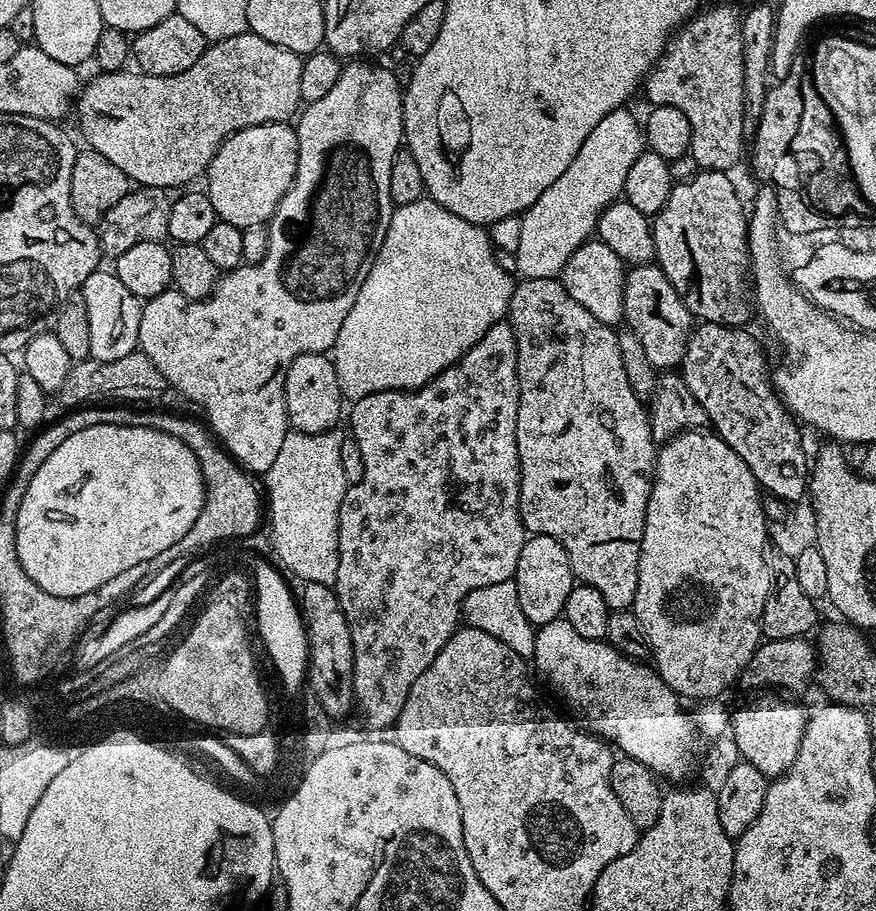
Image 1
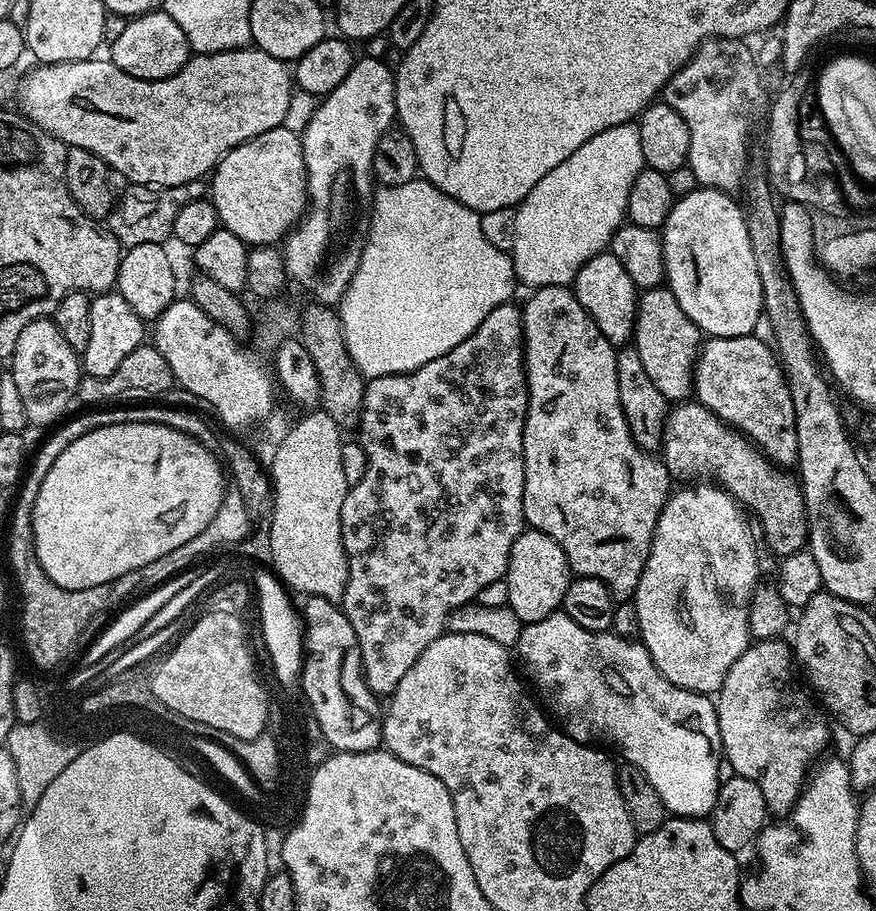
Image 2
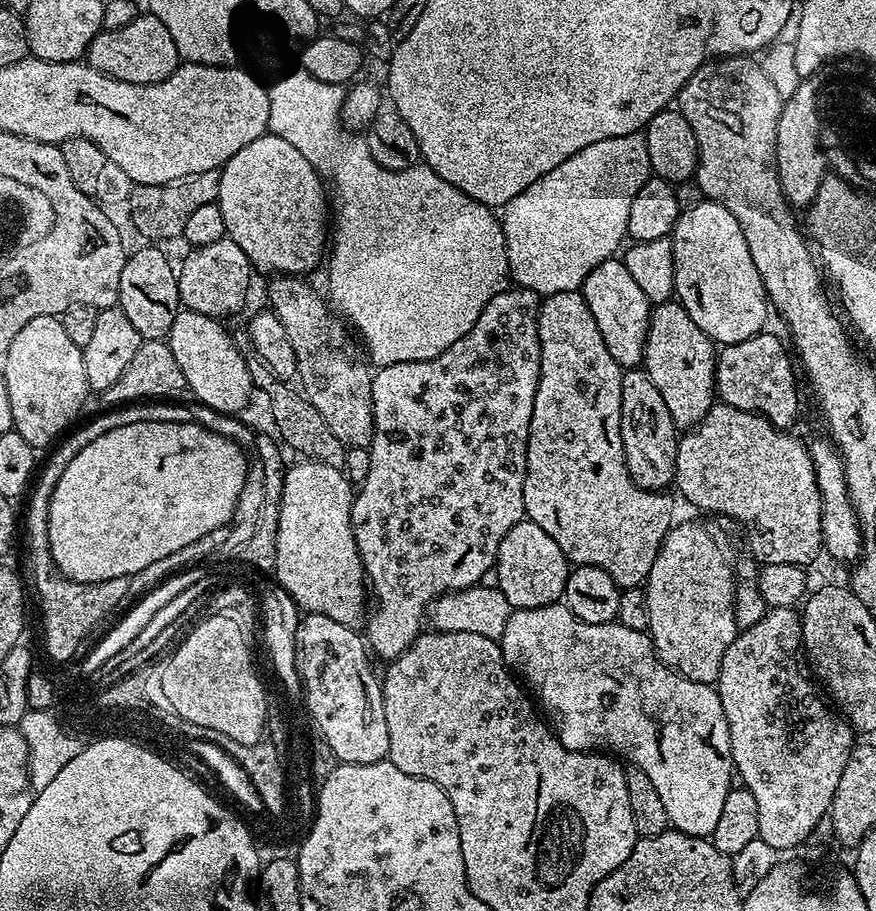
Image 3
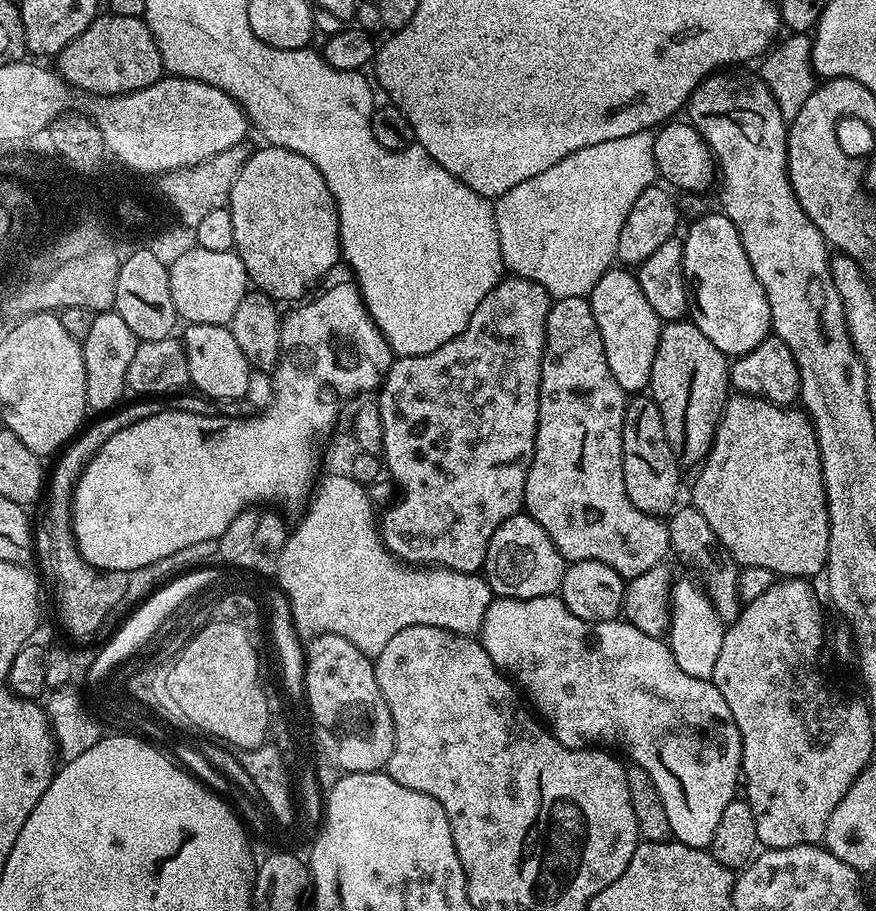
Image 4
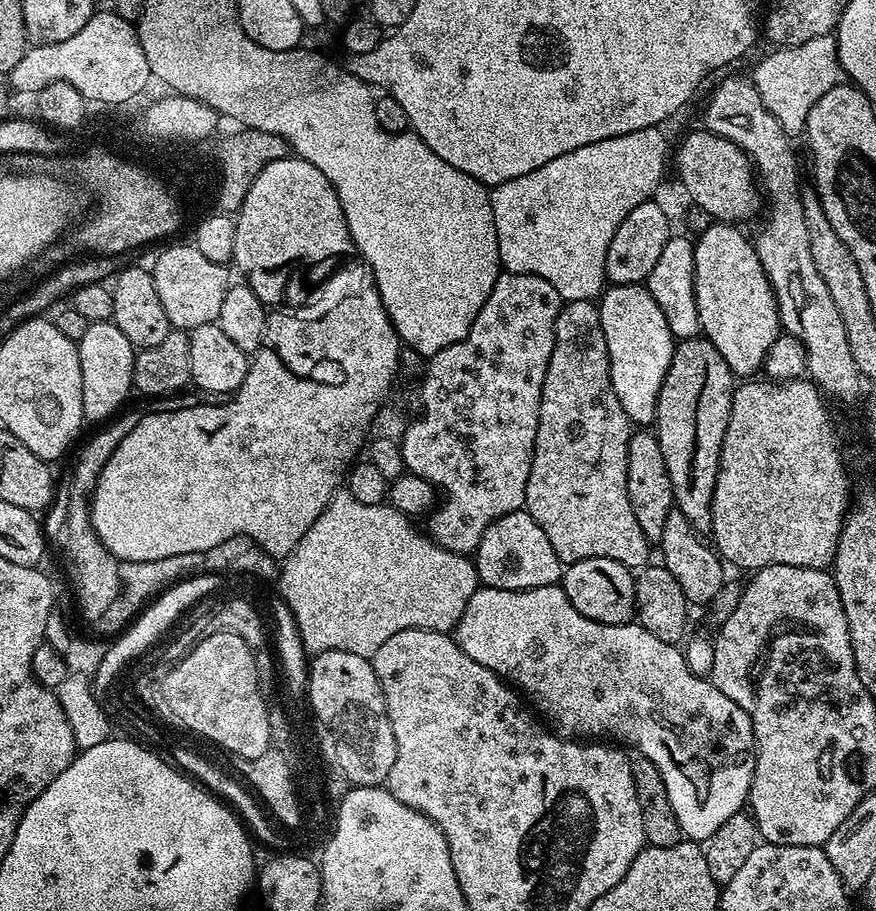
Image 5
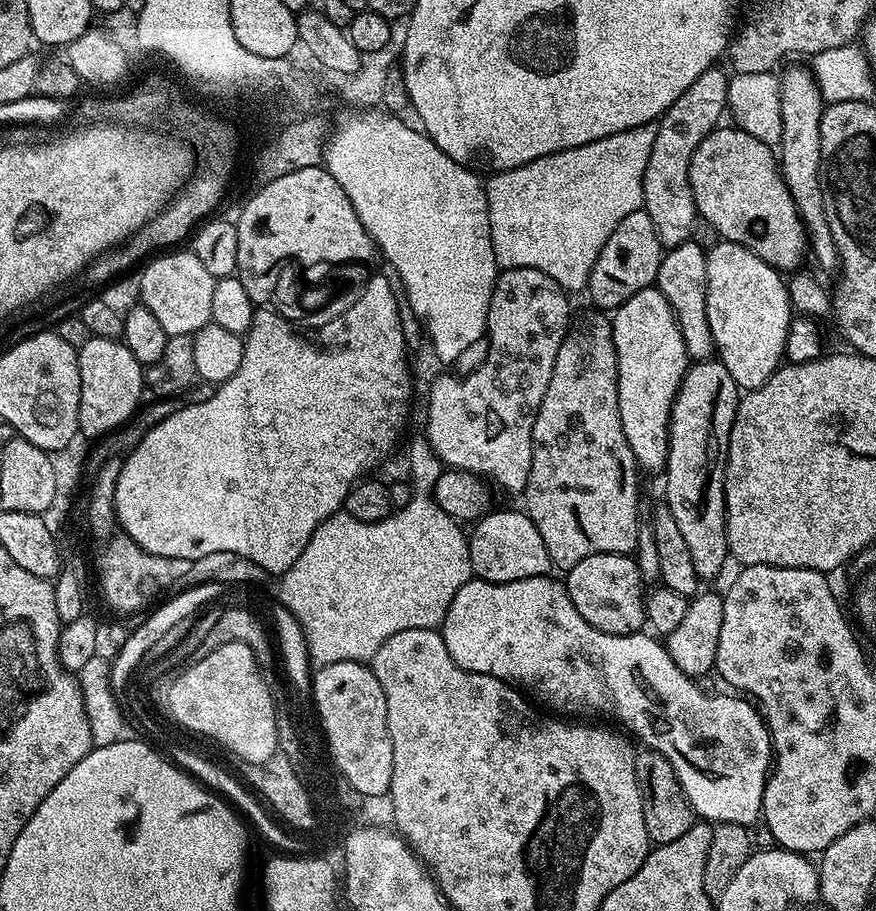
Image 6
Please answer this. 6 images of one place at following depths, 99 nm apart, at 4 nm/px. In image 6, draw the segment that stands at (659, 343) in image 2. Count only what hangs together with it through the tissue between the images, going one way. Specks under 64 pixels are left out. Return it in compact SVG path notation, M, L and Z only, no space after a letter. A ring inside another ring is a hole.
M719 358L711 360L697 360L689 363L688 373L682 378L678 394L672 403L670 410L670 422L668 423L668 460L662 469L664 475L664 496L663 503L667 504L670 514L674 514L674 522L678 522L678 531L686 546L690 550L690 558L694 558L694 570L700 576L701 581L712 580L724 568L724 563L729 563L730 553L728 550L728 539L726 538L726 494L724 493L724 479L726 478L726 466L728 465L728 443L730 442L730 430L734 426L736 407L740 404L741 393L736 387L734 378L730 378L730 370L726 370L724 363Z

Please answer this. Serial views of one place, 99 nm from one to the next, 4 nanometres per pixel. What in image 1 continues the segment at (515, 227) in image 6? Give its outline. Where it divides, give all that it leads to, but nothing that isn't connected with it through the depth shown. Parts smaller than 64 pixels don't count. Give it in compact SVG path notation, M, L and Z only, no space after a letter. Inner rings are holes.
M631 107L615 108L590 130L586 142L578 146L574 162L566 166L551 186L546 186L534 202L519 217L520 233L516 236L516 272L523 279L559 277L570 254L578 250L595 233L601 214L615 200L621 199L630 166L646 151L644 129L641 121L631 112Z

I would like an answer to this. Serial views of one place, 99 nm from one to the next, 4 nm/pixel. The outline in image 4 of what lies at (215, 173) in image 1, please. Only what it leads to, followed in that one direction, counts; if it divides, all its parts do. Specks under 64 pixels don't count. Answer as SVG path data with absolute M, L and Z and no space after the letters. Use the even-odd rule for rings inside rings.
M263 146L251 153L245 164L237 170L237 176L232 180L232 188L229 190L229 198L227 202L228 213L230 214L230 222L234 222L234 250L242 258L242 266L246 266L248 271L248 279L259 291L265 292L267 296L271 296L277 302L283 300L292 300L296 296L296 284L308 284L311 280L316 280L319 276L324 276L337 263L342 260L340 250L340 227L338 226L338 210L334 198L330 194L330 186L326 186L326 178L322 178L322 174L318 170L318 166L314 166L314 162L310 162L310 158L302 158L302 154L294 154L294 150L286 150L285 148L274 148L271 146Z

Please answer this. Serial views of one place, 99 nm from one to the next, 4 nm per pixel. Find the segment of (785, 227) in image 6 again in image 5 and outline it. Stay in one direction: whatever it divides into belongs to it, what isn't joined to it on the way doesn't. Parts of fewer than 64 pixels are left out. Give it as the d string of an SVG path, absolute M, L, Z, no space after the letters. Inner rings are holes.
M699 130L692 132L680 144L680 149L675 149L676 168L680 171L680 180L684 183L684 188L688 191L688 200L693 204L702 206L706 214L712 216L716 222L741 222L748 220L756 211L761 211L762 194L758 189L758 177L752 167L752 161L747 154L734 142L730 142L724 136L716 136L713 132Z

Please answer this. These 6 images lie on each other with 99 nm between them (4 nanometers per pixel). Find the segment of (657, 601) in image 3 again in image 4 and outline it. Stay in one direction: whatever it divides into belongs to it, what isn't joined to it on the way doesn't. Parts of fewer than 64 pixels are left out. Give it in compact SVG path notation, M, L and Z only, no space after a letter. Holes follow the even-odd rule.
M677 579L672 585L672 599L668 613L666 643L674 654L674 662L699 680L711 680L718 654L722 651L725 623L721 620L712 599L699 583Z

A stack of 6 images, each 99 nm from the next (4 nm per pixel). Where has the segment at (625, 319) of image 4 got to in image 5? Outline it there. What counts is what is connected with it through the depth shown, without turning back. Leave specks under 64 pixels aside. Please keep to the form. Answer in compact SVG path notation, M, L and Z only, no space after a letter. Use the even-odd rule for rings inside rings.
M614 284L605 287L598 300L602 334L606 334L606 350L610 362L610 378L614 386L614 394L618 394L618 402L622 402L622 410L626 410L629 421L636 426L648 426L656 419L656 403L662 390L662 382L666 378L666 370L670 370L672 355L677 346L670 326L666 326L666 317L658 307L658 302L648 292L644 284Z

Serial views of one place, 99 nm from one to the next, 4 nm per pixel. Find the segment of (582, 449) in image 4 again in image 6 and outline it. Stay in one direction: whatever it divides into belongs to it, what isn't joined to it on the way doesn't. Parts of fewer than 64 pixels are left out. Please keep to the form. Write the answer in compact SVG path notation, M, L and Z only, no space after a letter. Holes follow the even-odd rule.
M603 311L580 312L571 317L568 333L562 338L562 346L558 346L558 358L554 358L554 374L550 374L550 386L546 386L546 394L542 398L542 406L536 415L532 431L532 461L530 474L522 493L523 511L538 526L538 534L542 534L542 542L546 542L546 550L550 554L553 565L557 569L567 570L578 566L582 558L590 558L594 554L618 554L626 556L635 553L638 534L642 527L640 521L640 488L636 485L638 465L634 458L634 450L630 450L630 442L626 442L626 430L622 430L622 418L618 410L618 358L614 350L611 319Z

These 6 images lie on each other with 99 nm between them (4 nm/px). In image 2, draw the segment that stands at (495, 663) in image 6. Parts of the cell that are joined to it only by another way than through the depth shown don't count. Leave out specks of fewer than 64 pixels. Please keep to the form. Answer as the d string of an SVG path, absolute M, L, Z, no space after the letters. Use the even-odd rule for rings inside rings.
M563 610L542 618L542 622L523 625L520 629L519 652L521 658L524 659L525 666L528 667L529 674L532 675L533 682L536 683L537 690L552 703L553 713L551 712L551 715L563 725L562 730L567 736L574 738L580 744L597 744L607 746L609 749L617 748L624 755L623 759L627 763L633 764L635 768L642 770L642 774L646 774L648 781L654 785L654 790L658 790L658 798L662 798L665 809L673 817L704 818L711 813L712 807L716 804L716 795L722 783L722 775L720 776L720 764L722 768L720 731L718 730L716 706L711 695L682 690L678 686L671 684L658 670L658 666L654 666L654 662L650 658L646 646L639 639L618 636L611 630L606 632L591 632L582 626L578 626L578 622L574 622L574 618L570 618Z

